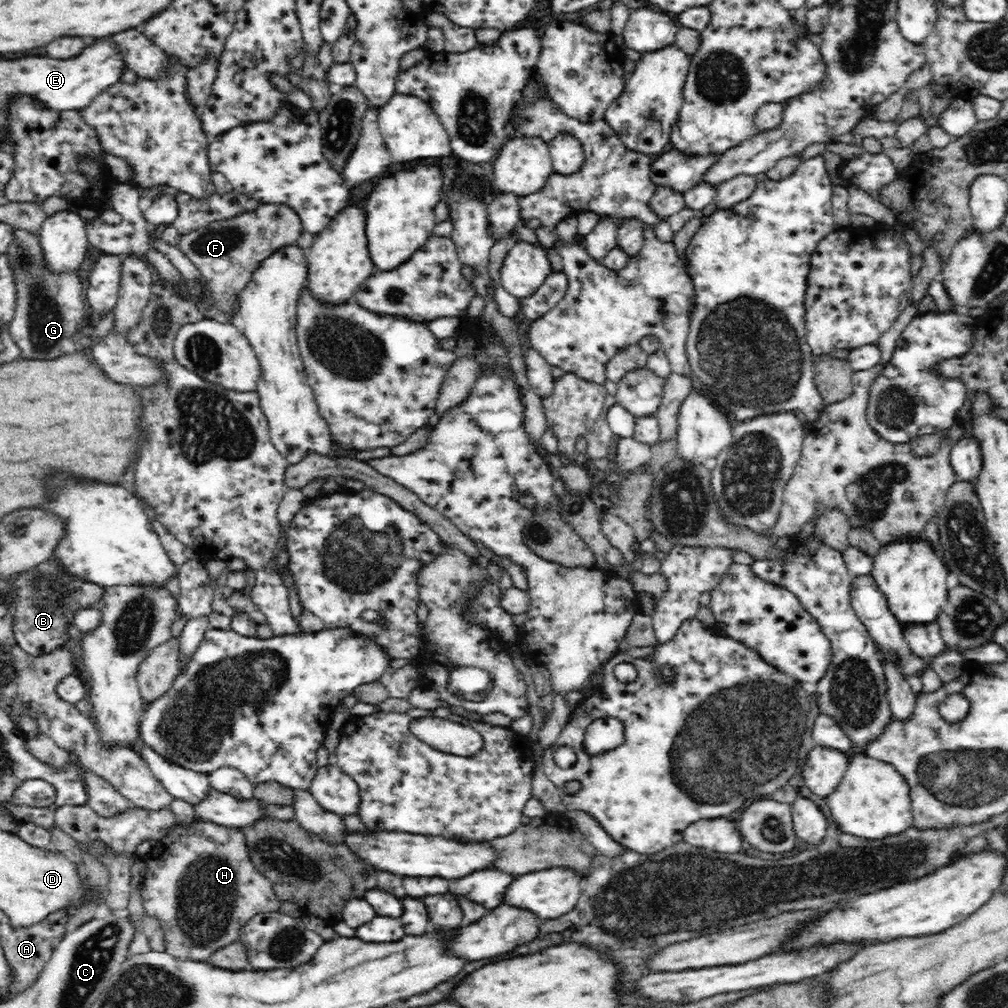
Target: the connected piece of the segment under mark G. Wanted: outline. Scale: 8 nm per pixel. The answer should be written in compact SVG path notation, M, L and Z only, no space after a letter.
M14 230L7 258L10 258L17 288L16 311L8 331L20 348L19 359L55 360L76 353L79 344L74 334L85 324L85 302L80 296L78 276L69 272L52 273L46 265L38 236L30 236L26 231Z

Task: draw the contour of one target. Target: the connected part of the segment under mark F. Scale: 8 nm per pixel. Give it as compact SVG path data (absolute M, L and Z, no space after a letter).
M261 204L255 211L217 220L204 228L181 235L178 247L185 252L211 289L215 303L223 310L224 321L233 321L234 296L238 296L254 274L254 270L271 253L286 245L294 245L303 233L301 217L286 204Z

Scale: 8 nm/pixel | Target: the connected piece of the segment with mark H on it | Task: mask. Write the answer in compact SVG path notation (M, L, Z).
M195 818L185 827L175 824L168 836L158 840L154 849L143 857L143 863L145 873L140 890L143 908L147 915L158 918L166 939L165 951L178 958L208 962L216 950L239 942L239 933L252 917L280 911L282 902L275 895L270 879L254 866L242 828L226 827L202 818Z

